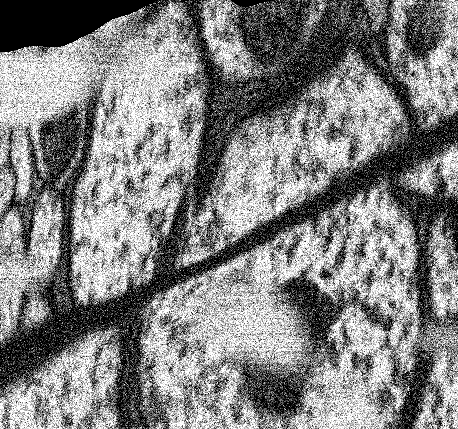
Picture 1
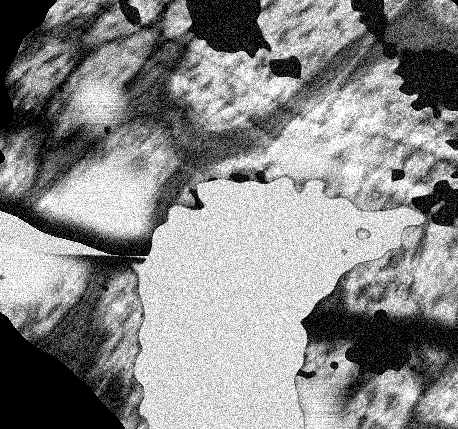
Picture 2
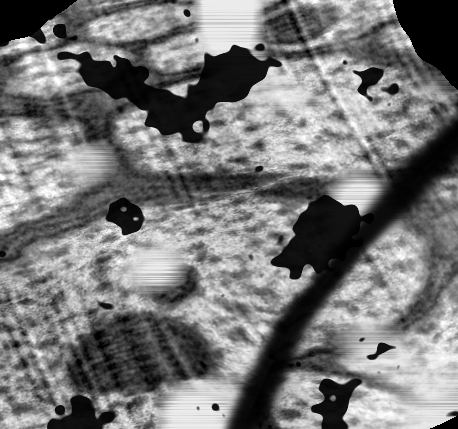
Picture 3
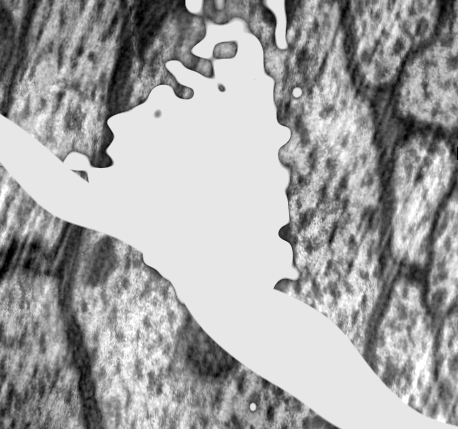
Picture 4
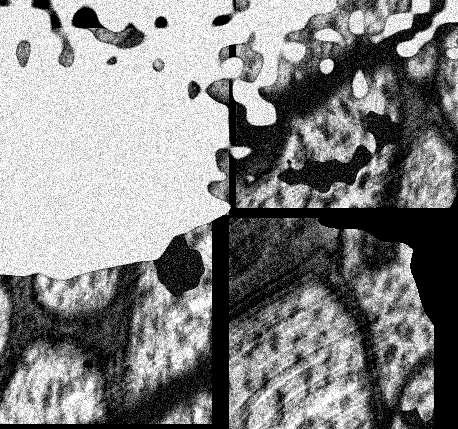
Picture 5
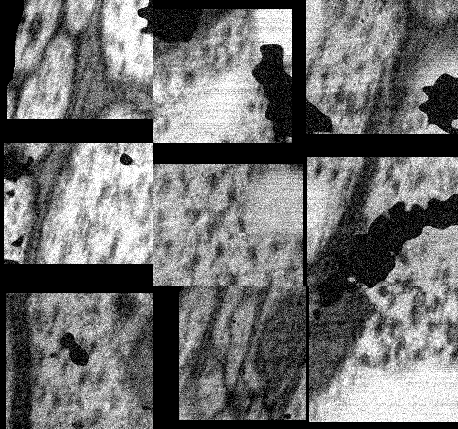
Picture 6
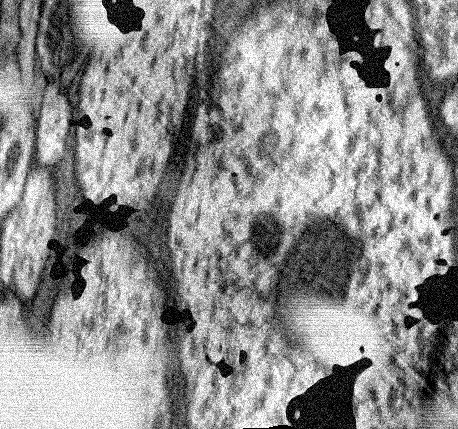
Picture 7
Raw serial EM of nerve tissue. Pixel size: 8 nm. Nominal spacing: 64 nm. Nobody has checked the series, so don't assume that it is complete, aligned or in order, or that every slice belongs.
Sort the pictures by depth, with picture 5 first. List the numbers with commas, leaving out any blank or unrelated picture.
5, 3, 1, 7, 6, 2, 4

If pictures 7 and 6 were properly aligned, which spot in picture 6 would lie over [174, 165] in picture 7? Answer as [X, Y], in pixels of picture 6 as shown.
[348, 235]

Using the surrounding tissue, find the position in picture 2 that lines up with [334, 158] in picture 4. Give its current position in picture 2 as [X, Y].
[426, 293]

